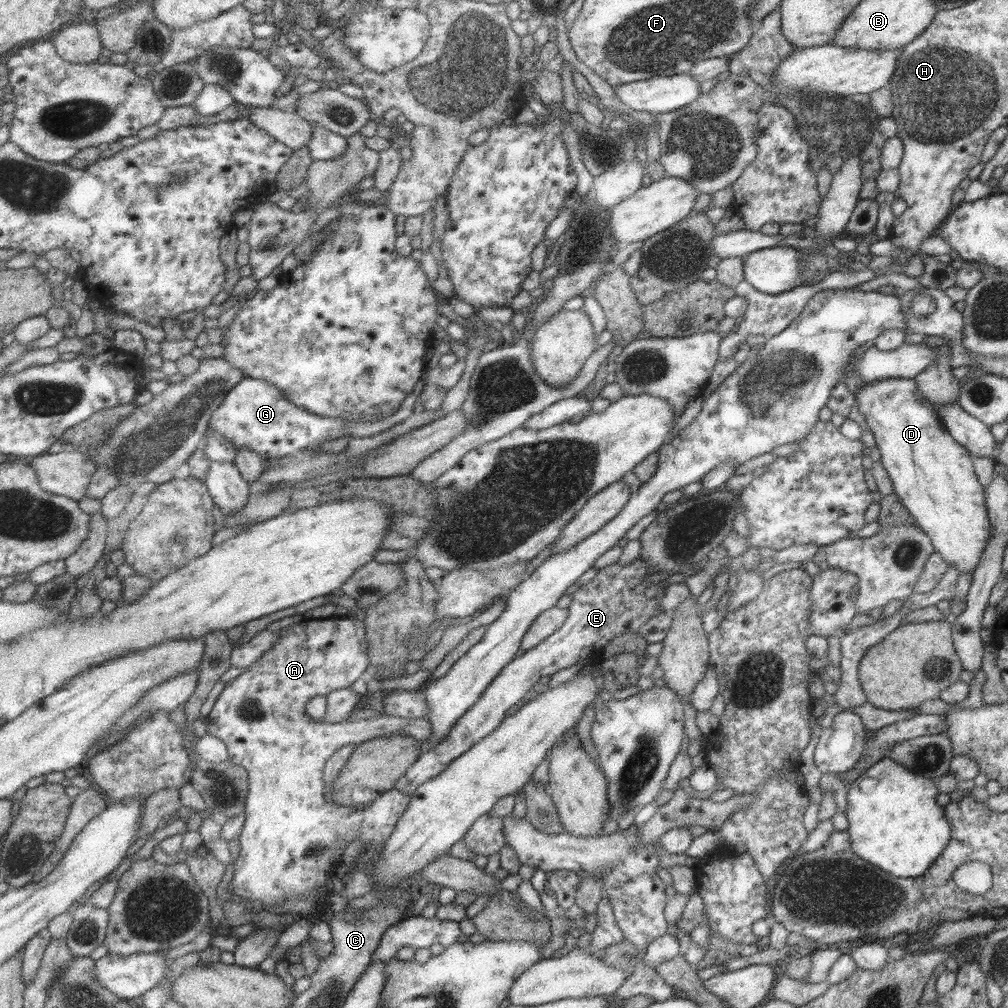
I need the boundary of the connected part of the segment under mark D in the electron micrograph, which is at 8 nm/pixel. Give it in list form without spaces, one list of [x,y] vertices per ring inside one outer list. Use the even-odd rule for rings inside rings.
[[[883,378],[862,383],[854,399],[876,442],[881,464],[891,479],[894,494],[899,497],[916,525],[929,537],[934,551],[945,563],[955,566],[959,574],[972,573],[991,538],[991,525],[985,510],[984,489],[975,476],[972,457],[967,449],[951,438],[934,406],[917,390],[913,378]]]

